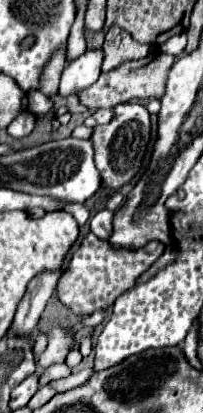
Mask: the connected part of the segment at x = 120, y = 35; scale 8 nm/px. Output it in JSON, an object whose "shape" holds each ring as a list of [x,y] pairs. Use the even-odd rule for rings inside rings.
{"shape":[[[113,26],[105,34],[105,44],[103,44],[101,50],[105,54],[103,64],[101,64],[101,72],[109,72],[109,70],[121,66],[121,62],[145,58],[151,52],[151,46],[139,44],[125,30],[121,30],[119,26]]]}

